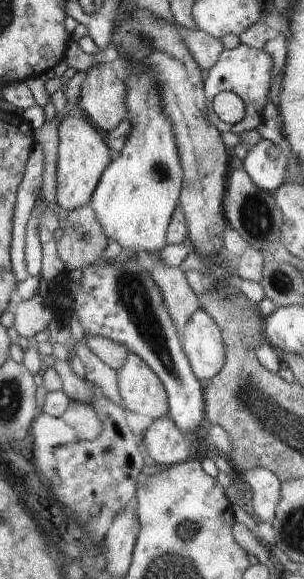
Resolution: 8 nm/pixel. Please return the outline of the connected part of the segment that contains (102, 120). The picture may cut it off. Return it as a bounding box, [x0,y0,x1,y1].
[78,64,127,132]

